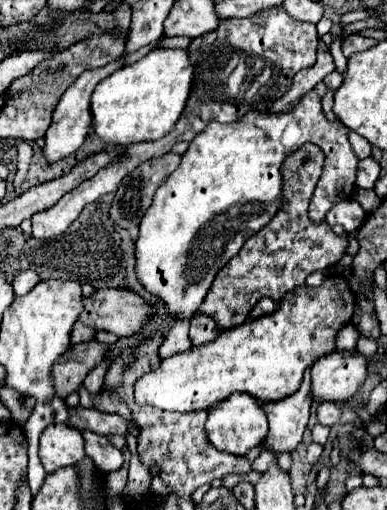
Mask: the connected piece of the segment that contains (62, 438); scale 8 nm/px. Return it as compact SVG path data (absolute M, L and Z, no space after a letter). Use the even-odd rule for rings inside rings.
M49 424L39 438L39 458L49 474L79 464L85 458L85 438L81 430L67 424Z

